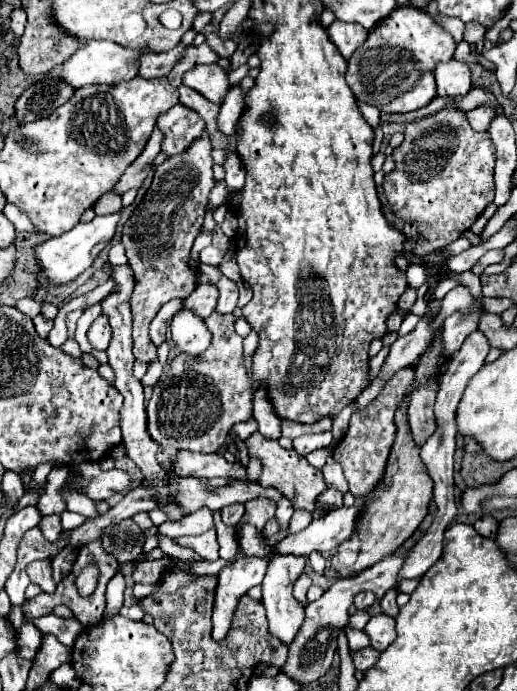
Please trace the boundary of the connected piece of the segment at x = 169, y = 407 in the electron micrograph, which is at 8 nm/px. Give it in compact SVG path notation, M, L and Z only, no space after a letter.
M212 313L208 319L204 319L206 327L212 333L210 347L198 357L190 357L190 355L176 357L170 365L170 371L164 375L164 379L154 385L154 393L146 405L148 431L158 445L168 447L168 453L176 449L214 453L226 443L228 431L232 429L234 423L248 421L252 417L252 379L248 377L248 371L244 367L242 337L234 331L234 321L236 317L232 313L228 315Z

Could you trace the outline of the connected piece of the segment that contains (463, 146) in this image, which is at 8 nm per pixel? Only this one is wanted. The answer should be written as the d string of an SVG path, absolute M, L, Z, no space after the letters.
M442 109L434 115L418 119L406 125L404 143L394 149L392 159L396 163L394 171L386 173L382 181L382 191L390 203L390 209L402 223L414 223L418 227L416 243L404 241L406 251L418 255L430 255L434 247L442 247L460 237L462 231L470 229L472 223L482 215L488 203L494 201L494 145L488 133L478 133L466 123L466 115L460 109Z

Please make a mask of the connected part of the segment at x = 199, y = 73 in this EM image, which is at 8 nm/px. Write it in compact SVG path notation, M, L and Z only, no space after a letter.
M218 63L192 67L190 71L184 73L184 85L196 89L212 103L220 103L222 97L226 95L226 89L230 87L226 71Z

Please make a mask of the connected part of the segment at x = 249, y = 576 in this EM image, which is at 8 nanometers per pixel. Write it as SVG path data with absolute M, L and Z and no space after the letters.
M244 557L236 563L230 563L218 573L216 601L212 613L212 635L222 641L230 629L230 621L236 609L238 599L254 585L260 585L268 567L266 557Z

